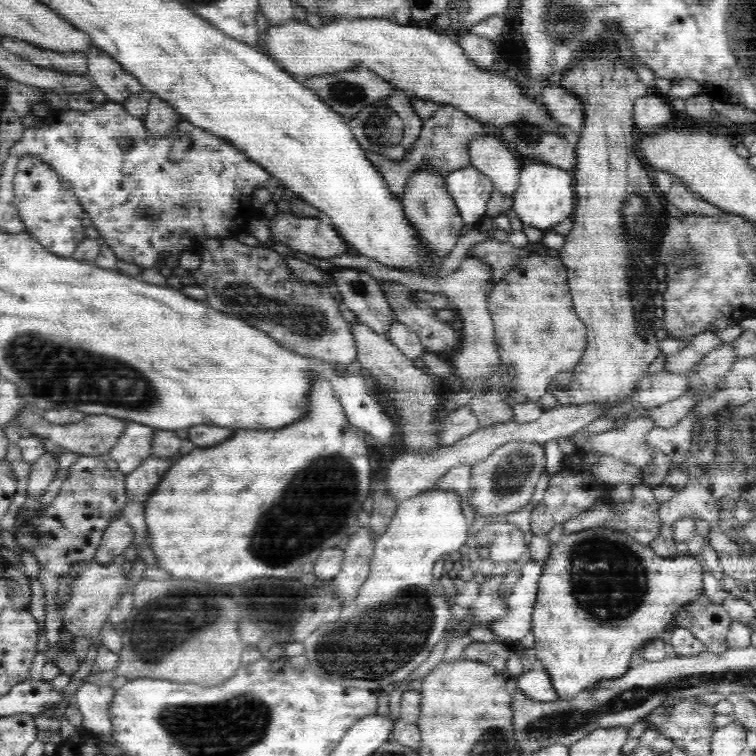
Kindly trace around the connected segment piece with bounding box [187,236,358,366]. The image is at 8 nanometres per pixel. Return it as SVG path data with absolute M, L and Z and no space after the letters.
M214 236L202 244L200 254L199 268L187 272L195 280L195 285L204 289L205 300L212 308L248 322L250 326L268 334L285 349L300 356L314 359L314 361L346 366L357 360L357 346L351 325L342 317L335 299L326 289L318 289L314 284L306 285L293 280L292 276L289 276L288 268L285 268L283 256L271 249L269 245L246 246L233 237L222 239Z

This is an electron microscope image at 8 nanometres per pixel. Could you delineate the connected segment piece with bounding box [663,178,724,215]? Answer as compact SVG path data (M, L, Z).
M673 178L671 187L663 194L665 201L670 201L676 208L684 211L696 211L702 215L723 215L722 210L717 206L696 196L688 187L681 184L676 178Z

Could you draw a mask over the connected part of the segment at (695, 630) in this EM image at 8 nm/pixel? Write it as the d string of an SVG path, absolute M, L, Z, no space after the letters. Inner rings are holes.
M705 595L684 605L675 615L674 626L688 629L697 640L705 645L705 651L710 654L724 654L728 650L727 634L733 621L722 605L712 603Z

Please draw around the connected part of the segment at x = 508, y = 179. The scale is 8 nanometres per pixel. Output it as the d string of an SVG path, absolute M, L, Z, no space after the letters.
M494 131L470 140L468 153L471 165L491 179L495 190L513 196L520 186L522 162L510 153Z

